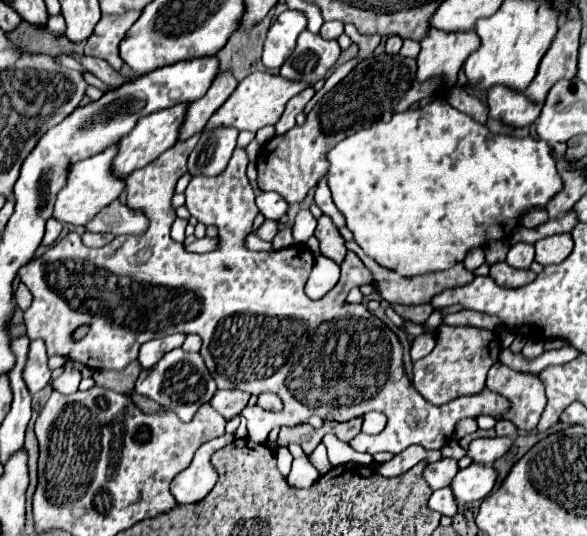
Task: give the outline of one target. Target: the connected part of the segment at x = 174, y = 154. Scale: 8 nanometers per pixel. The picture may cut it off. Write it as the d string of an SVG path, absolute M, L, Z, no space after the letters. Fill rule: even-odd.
M198 135L190 137L190 139L184 141L184 143L176 143L172 149L168 149L166 153L162 153L156 161L152 161L150 165L146 165L144 169L140 169L140 171L136 171L136 173L132 173L132 175L128 177L128 181L126 181L128 207L130 207L130 209L136 209L136 211L142 211L142 213L148 217L148 221L150 221L150 225L148 225L148 229L144 231L144 235L138 235L138 237L116 237L112 243L108 243L108 245L104 245L104 247L100 247L100 249L88 249L88 247L84 247L84 243L80 241L80 235L78 235L78 233L70 233L70 235L66 235L64 239L60 239L56 245L52 245L40 259L30 261L30 263L26 263L26 265L20 269L18 275L20 275L22 283L24 283L24 285L30 289L30 293L34 295L34 301L32 301L30 309L24 313L26 335L28 335L30 339L44 339L48 355L70 357L72 361L78 361L78 363L86 365L88 369L116 369L116 371L120 371L120 369L124 369L130 361L134 361L134 357L138 355L140 345L142 345L146 339L156 339L156 337L164 337L164 335L172 335L172 333L196 333L196 335L200 335L200 339L202 339L200 355L202 355L206 367L210 369L212 377L216 379L218 389L240 389L240 391L246 391L246 393L250 393L250 395L254 395L254 393L264 393L264 391L272 391L272 393L276 393L276 395L282 399L284 407L282 407L282 410L278 411L278 413L276 413L276 411L266 411L266 409L262 409L262 407L258 407L258 405L246 407L246 409L244 409L242 417L248 421L248 435L250 435L250 439L254 439L256 443L266 443L266 437L268 437L268 433L270 433L272 427L298 427L298 425L306 423L308 417L310 417L312 413L320 415L322 419L330 419L330 421L342 423L342 421L350 421L352 417L360 417L360 415L364 415L364 413L368 413L368 411L380 411L380 413L384 413L384 415L388 417L387 425L385 430L380 432L380 437L379 434L377 436L356 435L356 437L350 441L350 447L352 447L352 449L356 449L356 451L360 451L360 453L370 453L370 455L382 451L388 451L396 455L400 453L400 451L404 451L406 447L410 447L410 445L422 445L424 449L430 451L430 449L442 449L442 447L452 439L454 427L456 427L458 419L462 419L462 417L478 417L478 415L498 415L498 413L504 413L504 411L508 409L508 399L504 399L500 393L490 391L488 387L486 387L484 391L480 391L480 393L458 397L456 401L450 401L449 403L446 403L446 405L442 405L442 407L434 407L432 403L424 401L424 397L420 397L420 393L416 393L416 389L412 387L412 383L408 381L408 377L406 377L406 373L404 373L404 365L402 365L402 345L398 343L396 335L394 335L382 321L378 321L372 313L368 313L368 309L366 309L366 319L362 319L360 309L354 309L352 305L346 303L346 295L348 295L348 291L350 291L352 287L356 287L356 285L366 285L366 283L372 281L372 273L364 267L364 263L362 263L354 253L348 253L346 259L342 261L342 275L340 275L338 283L334 285L334 289L332 289L326 297L322 297L320 301L312 301L312 299L308 299L306 293L304 293L304 281L306 281L308 275L310 275L314 257L312 257L312 253L310 253L304 245L294 245L294 247L288 247L288 249L271 252L250 251L250 249L244 247L244 239L246 239L246 235L253 230L254 217L258 215L258 207L255 203L256 196L246 174L249 160L245 149L236 147L236 151L234 151L234 155L232 155L228 167L226 167L220 175L216 175L216 177L192 177L190 187L186 189L186 207L188 207L190 215L196 217L196 219L198 219L200 223L204 223L204 225L214 225L214 227L218 228L219 246L214 249L212 253L196 255L196 253L184 251L182 243L172 241L172 239L170 239L170 229L172 222L176 219L176 211L174 211L174 207L172 207L174 187L176 187L176 181L188 171L188 167L186 167L188 155L190 155L190 151L194 149L196 141L198 141ZM80 325L88 325L88 333L86 333L80 341L74 341L74 339L72 339L72 333L74 333L76 327L80 327ZM320 379L324 381L324 385L322 385L322 395L320 395L320 399L312 399L314 381L320 381Z

